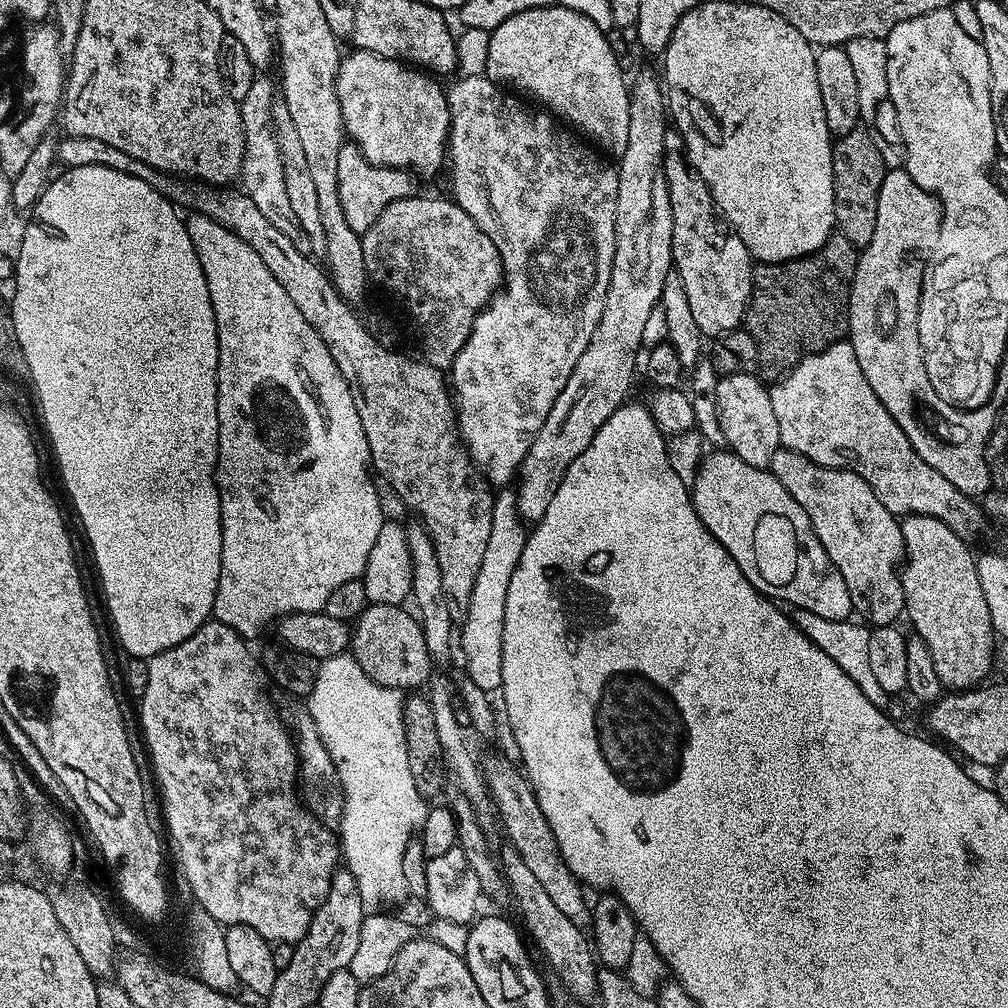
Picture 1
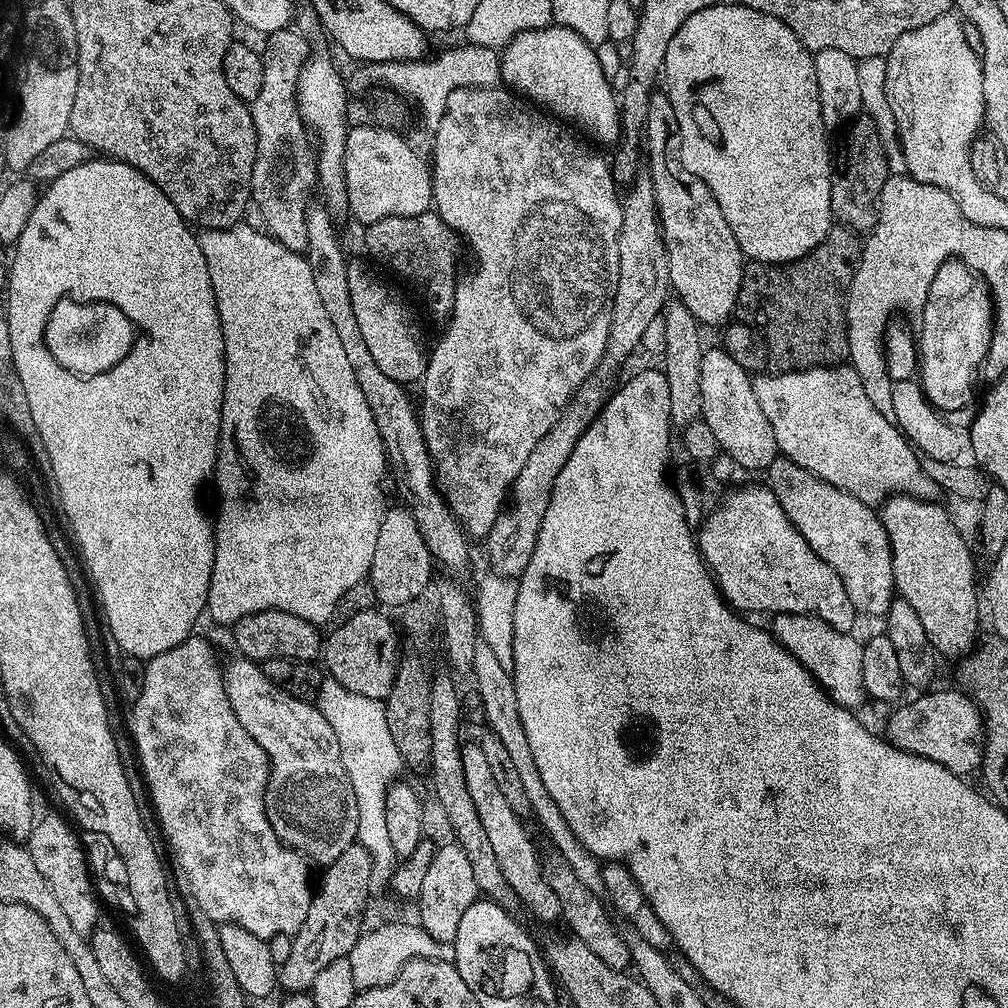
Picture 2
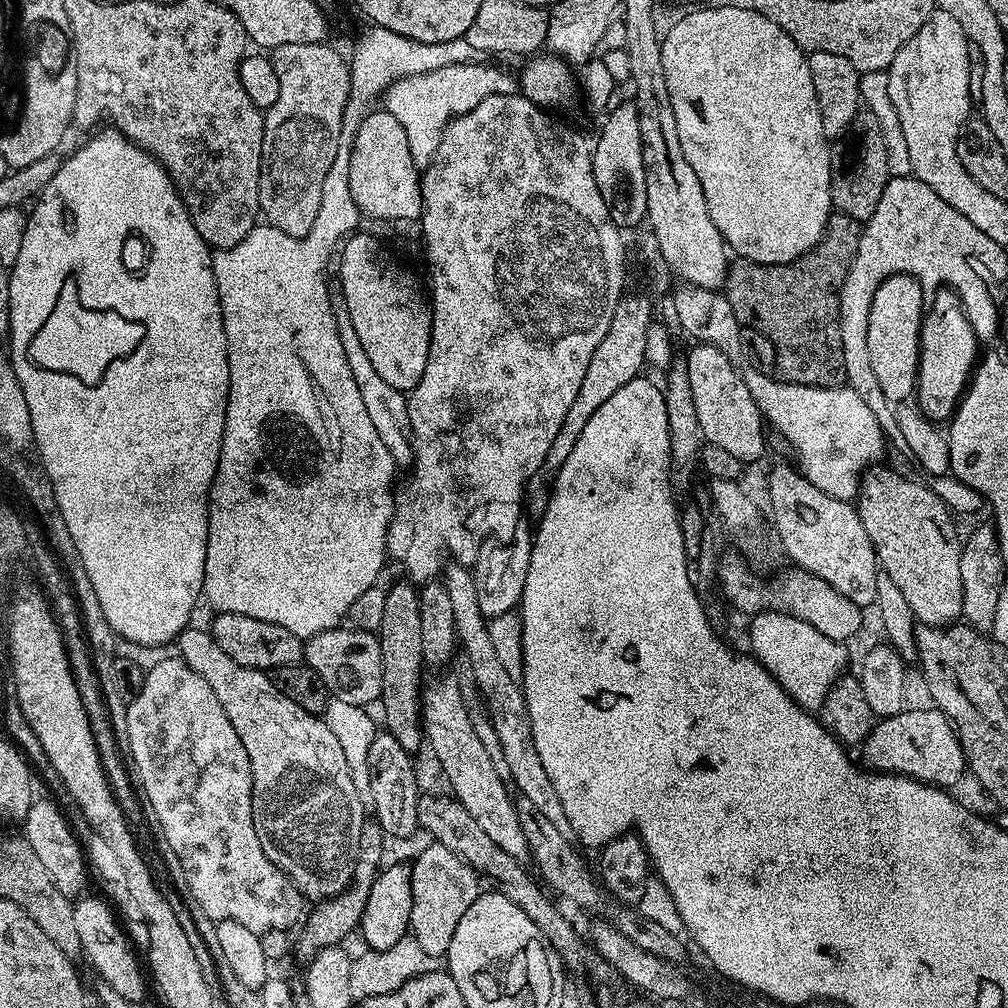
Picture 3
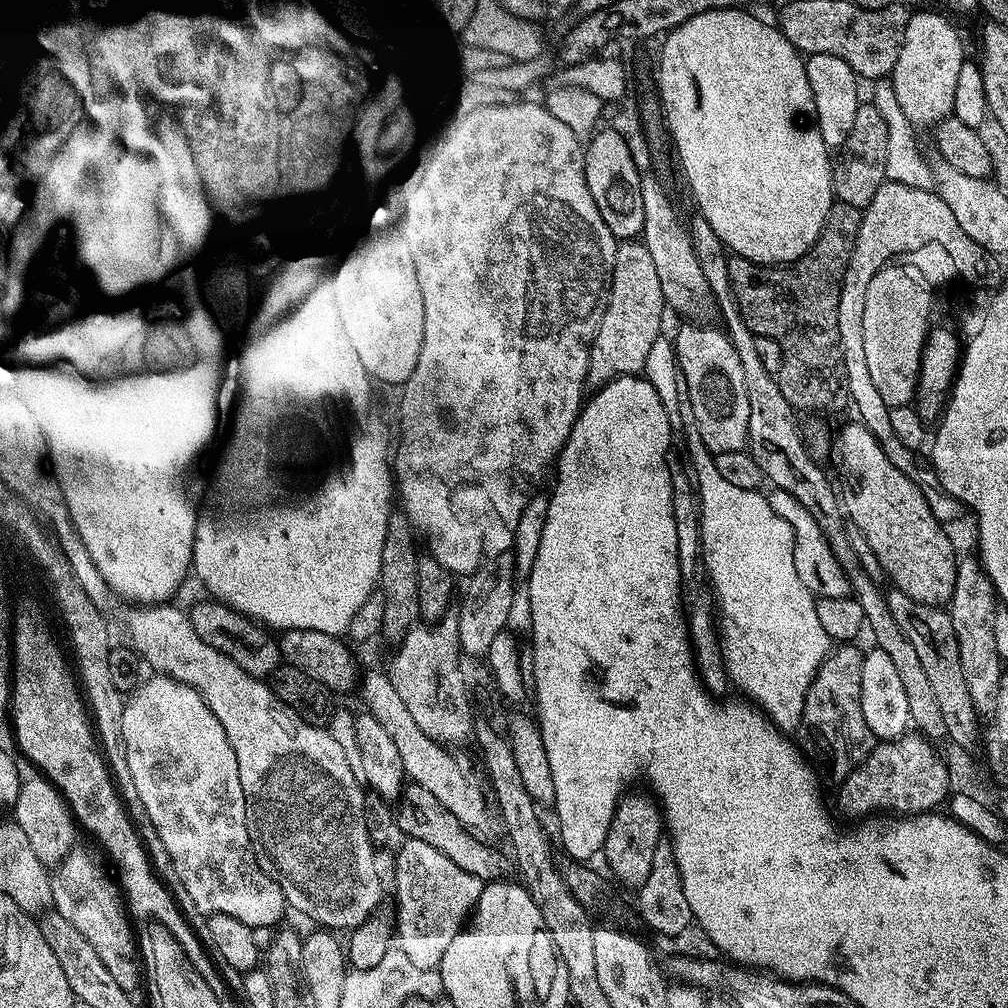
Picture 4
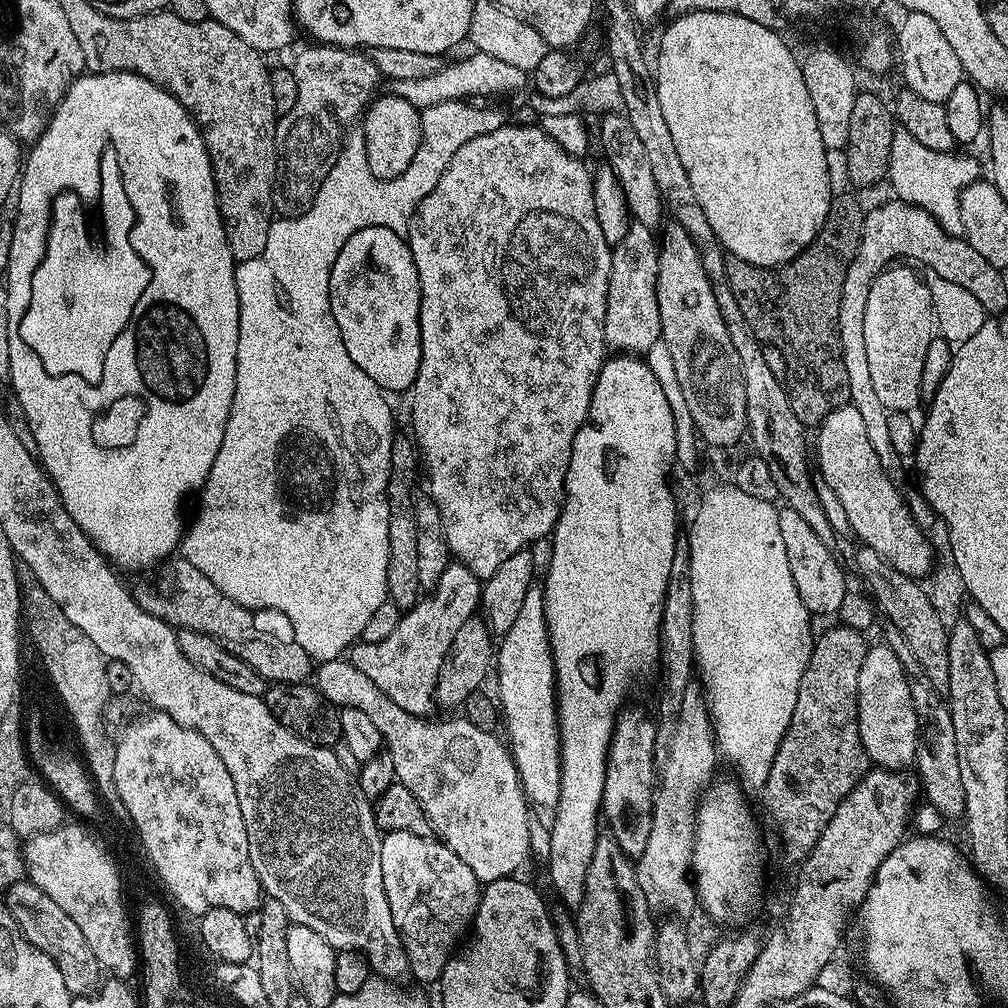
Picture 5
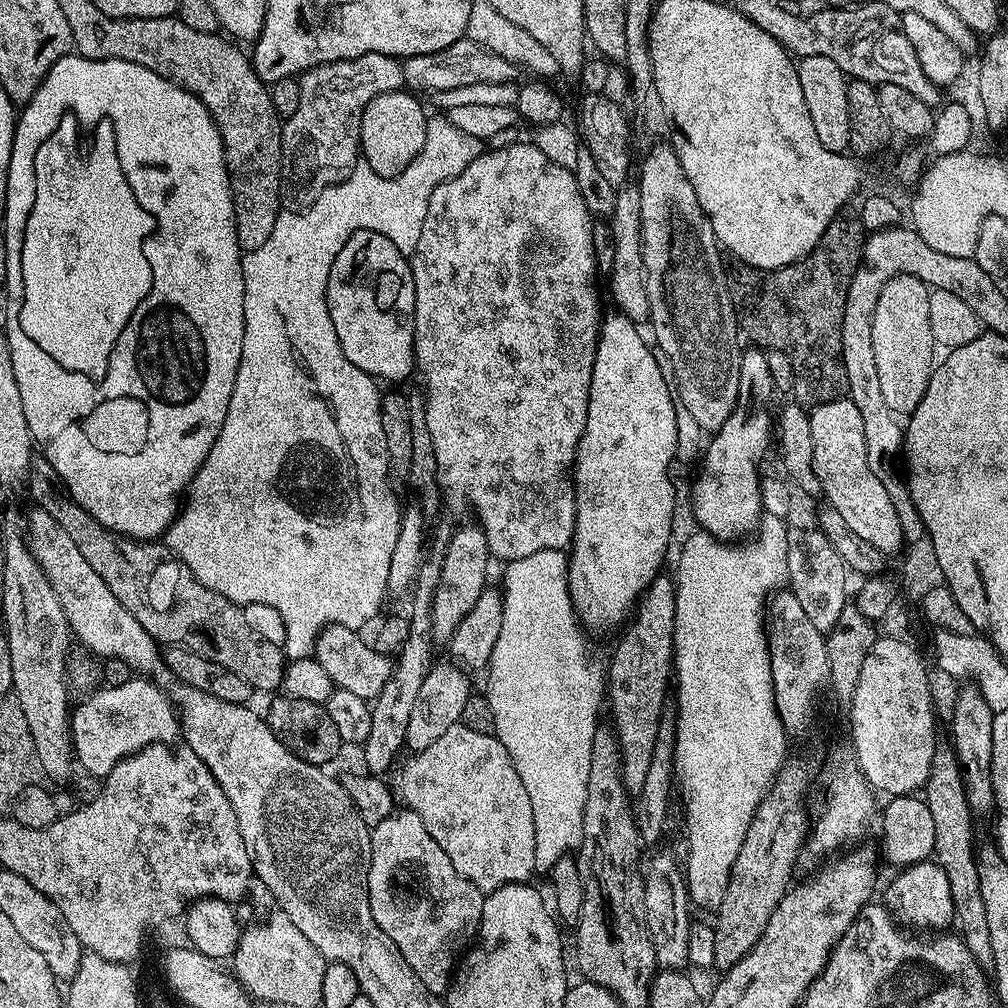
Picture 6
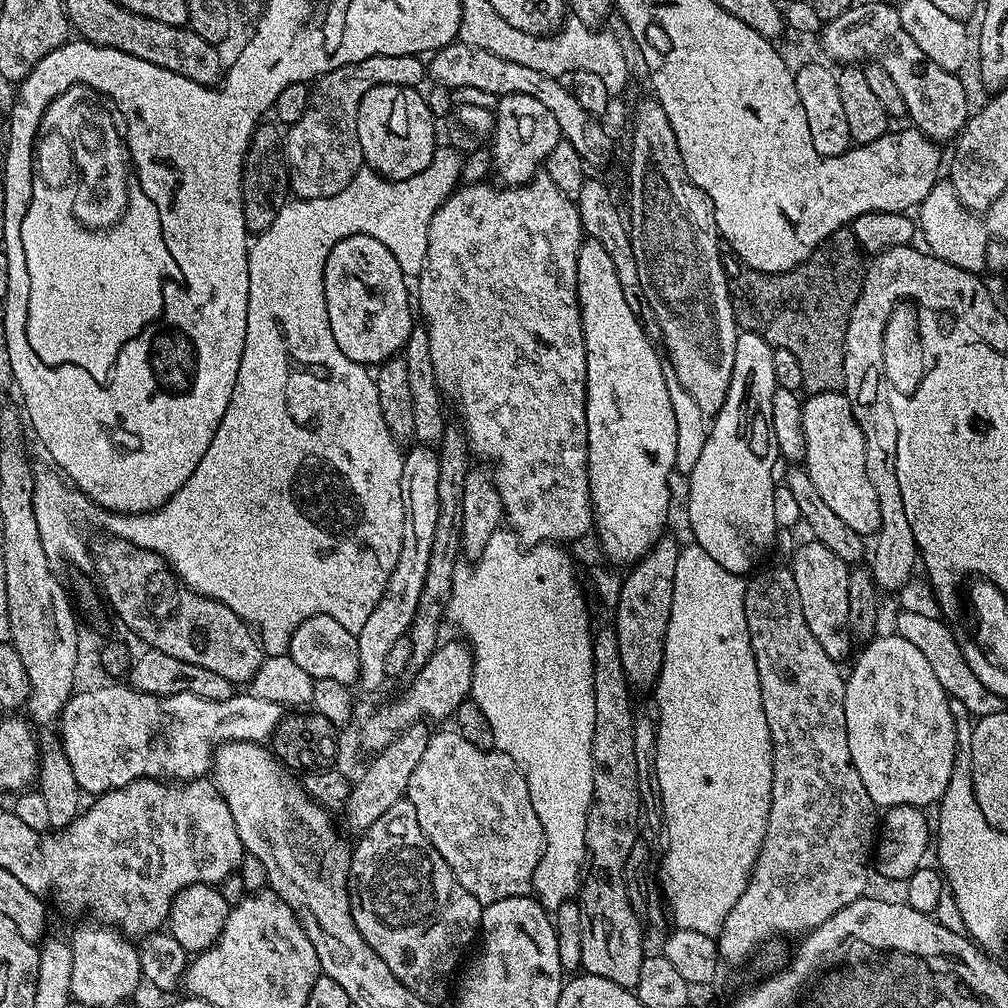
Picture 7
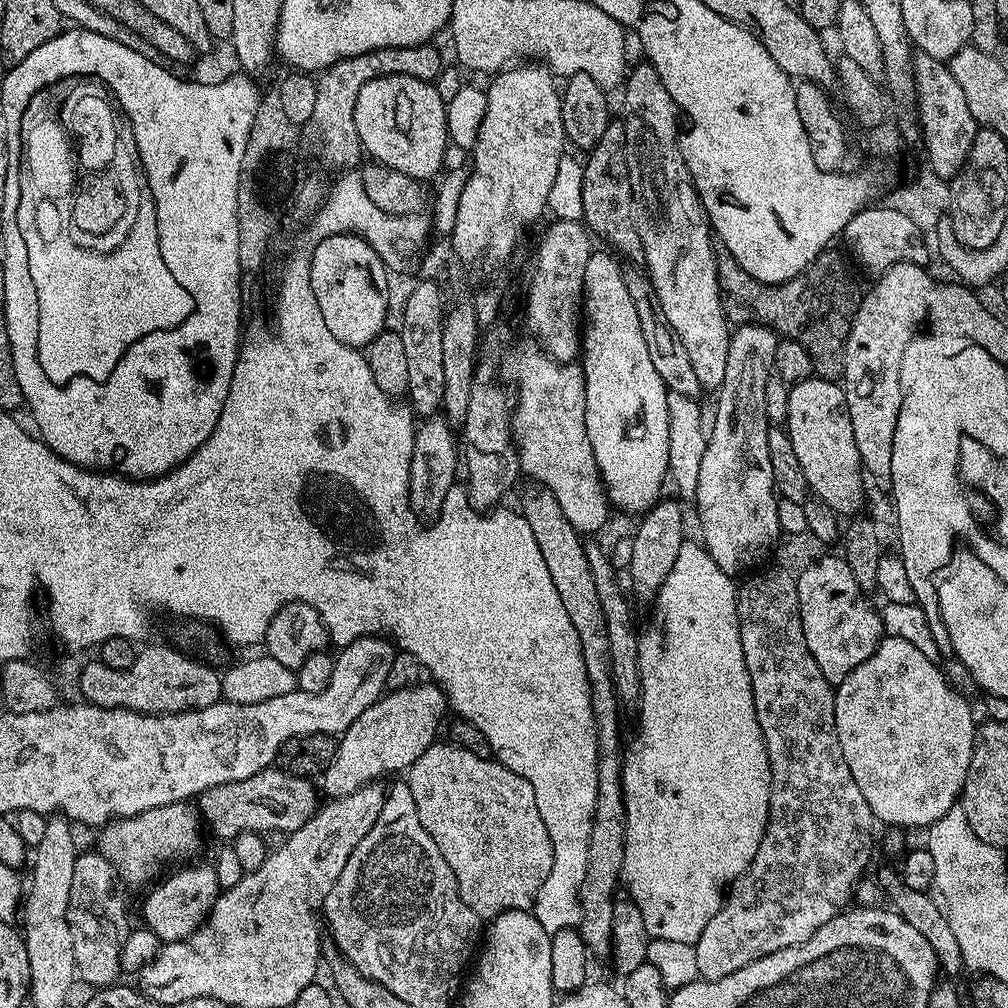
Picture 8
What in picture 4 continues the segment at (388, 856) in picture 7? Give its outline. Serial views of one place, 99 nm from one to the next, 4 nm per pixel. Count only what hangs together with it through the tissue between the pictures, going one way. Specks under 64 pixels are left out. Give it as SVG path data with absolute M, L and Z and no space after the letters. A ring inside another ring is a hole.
M411 838L403 841L396 856L396 912L394 911L394 936L399 951L414 962L414 966L439 969L442 954L460 933L471 917L485 881L474 874L466 874L462 866L454 866L442 850L426 846L426 842Z

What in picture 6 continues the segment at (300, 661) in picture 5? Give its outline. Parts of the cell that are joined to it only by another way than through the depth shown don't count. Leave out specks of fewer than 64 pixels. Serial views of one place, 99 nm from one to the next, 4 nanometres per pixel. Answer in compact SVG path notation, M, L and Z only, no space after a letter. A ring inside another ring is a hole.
M39 450L33 451L32 470L28 473L26 488L27 491L32 491L32 496L36 499L35 507L44 508L46 514L50 514L50 518L54 518L54 522L58 522L58 526L62 526L62 530L70 534L70 539L74 546L78 546L82 558L86 558L86 562L94 566L98 578L102 578L102 582L110 586L110 594L114 594L114 598L118 598L118 602L122 602L122 606L126 606L126 610L134 614L134 618L138 618L142 630L154 637L157 644L180 644L184 648L194 650L202 654L202 658L210 658L210 662L214 662L217 668L225 673L233 672L238 679L245 680L250 687L258 690L271 693L283 685L284 671L288 665L283 648L254 634L249 613L241 605L230 602L230 598L222 598L222 594L210 590L210 586L202 586L202 582L194 578L191 570L176 559L167 543L132 540L102 526L102 522L86 514L86 510L82 510L82 506L78 506L78 502L74 502L74 498L68 495L68 488L62 482L62 478L58 478L54 466L50 466L48 459Z

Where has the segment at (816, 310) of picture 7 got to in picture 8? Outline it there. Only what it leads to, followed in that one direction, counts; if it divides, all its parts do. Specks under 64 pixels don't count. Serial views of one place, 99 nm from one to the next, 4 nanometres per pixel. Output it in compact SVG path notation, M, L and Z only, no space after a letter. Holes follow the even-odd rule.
M723 250L716 253L716 269L722 310L729 325L763 324L771 328L777 337L792 339L806 350L819 379L839 381L844 374L846 338L850 338L850 326L862 296L856 293L847 262L832 251L818 253L806 270L779 284L766 284L746 274L736 259Z

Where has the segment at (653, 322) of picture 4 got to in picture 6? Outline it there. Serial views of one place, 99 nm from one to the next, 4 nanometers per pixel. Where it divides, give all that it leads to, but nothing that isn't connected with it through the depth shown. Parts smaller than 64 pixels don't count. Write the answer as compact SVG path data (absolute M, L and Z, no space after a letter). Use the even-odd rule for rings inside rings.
M627 180L617 187L615 206L608 225L615 242L612 262L608 269L610 292L619 313L637 324L648 320L649 298L645 290L644 267L641 246L641 190L639 183Z

